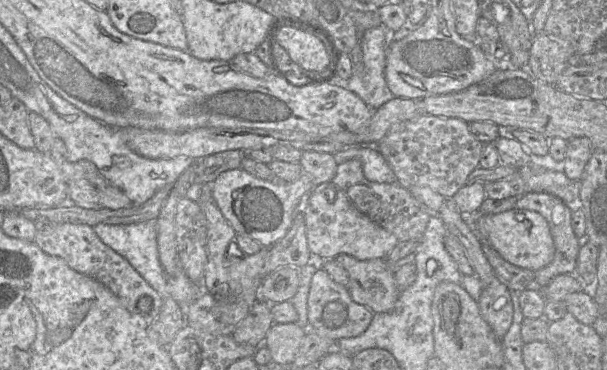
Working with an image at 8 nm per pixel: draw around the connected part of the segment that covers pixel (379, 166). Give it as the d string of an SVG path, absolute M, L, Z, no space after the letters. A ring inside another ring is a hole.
M376 146L344 149L333 156L337 166L351 159L359 160L362 163L365 178L371 182L391 183L397 181L392 168Z

